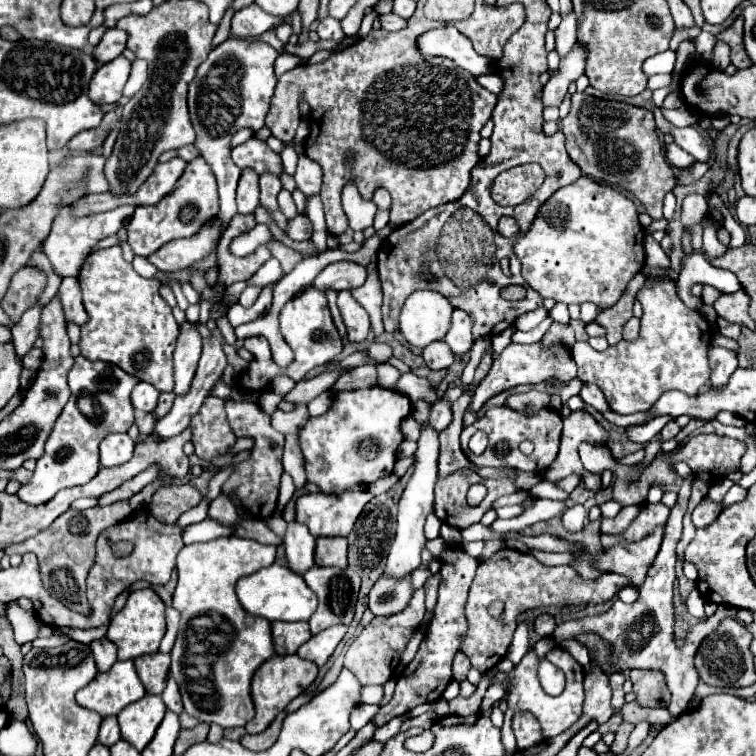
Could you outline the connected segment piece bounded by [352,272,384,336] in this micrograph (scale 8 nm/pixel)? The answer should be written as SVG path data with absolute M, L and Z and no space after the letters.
M376 272L368 274L368 280L364 286L360 286L358 290L352 290L352 296L366 308L366 312L370 314L370 322L372 322L372 330L374 336L380 336L384 332L382 326L382 316L380 316L380 306L382 306L382 288L380 288L380 278Z

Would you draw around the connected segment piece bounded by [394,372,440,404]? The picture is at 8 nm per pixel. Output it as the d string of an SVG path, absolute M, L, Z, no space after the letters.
M408 372L408 374L402 374L398 384L394 386L394 390L402 392L404 396L408 396L412 402L418 402L418 400L424 400L424 402L430 402L434 404L436 400L440 400L434 392L434 386L426 380L426 378L420 378L416 376L414 372Z

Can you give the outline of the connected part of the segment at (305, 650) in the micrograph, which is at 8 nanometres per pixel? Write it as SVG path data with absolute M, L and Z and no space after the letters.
M334 626L334 628L326 628L318 634L314 634L308 642L304 642L300 648L298 648L298 656L300 658L306 658L310 662L314 662L316 666L324 666L326 660L332 656L332 652L336 650L336 646L340 644L340 640L344 638L348 626Z

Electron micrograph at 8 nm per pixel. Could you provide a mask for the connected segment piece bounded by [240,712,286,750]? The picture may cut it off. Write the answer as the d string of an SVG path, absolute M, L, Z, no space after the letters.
M280 712L276 718L274 718L274 722L264 730L264 732L260 732L260 734L246 734L240 742L242 742L242 746L244 748L248 748L248 750L266 750L266 748L270 748L274 742L276 742L276 738L278 738L278 734L280 734L280 728L282 728L282 720L286 718L286 712Z

